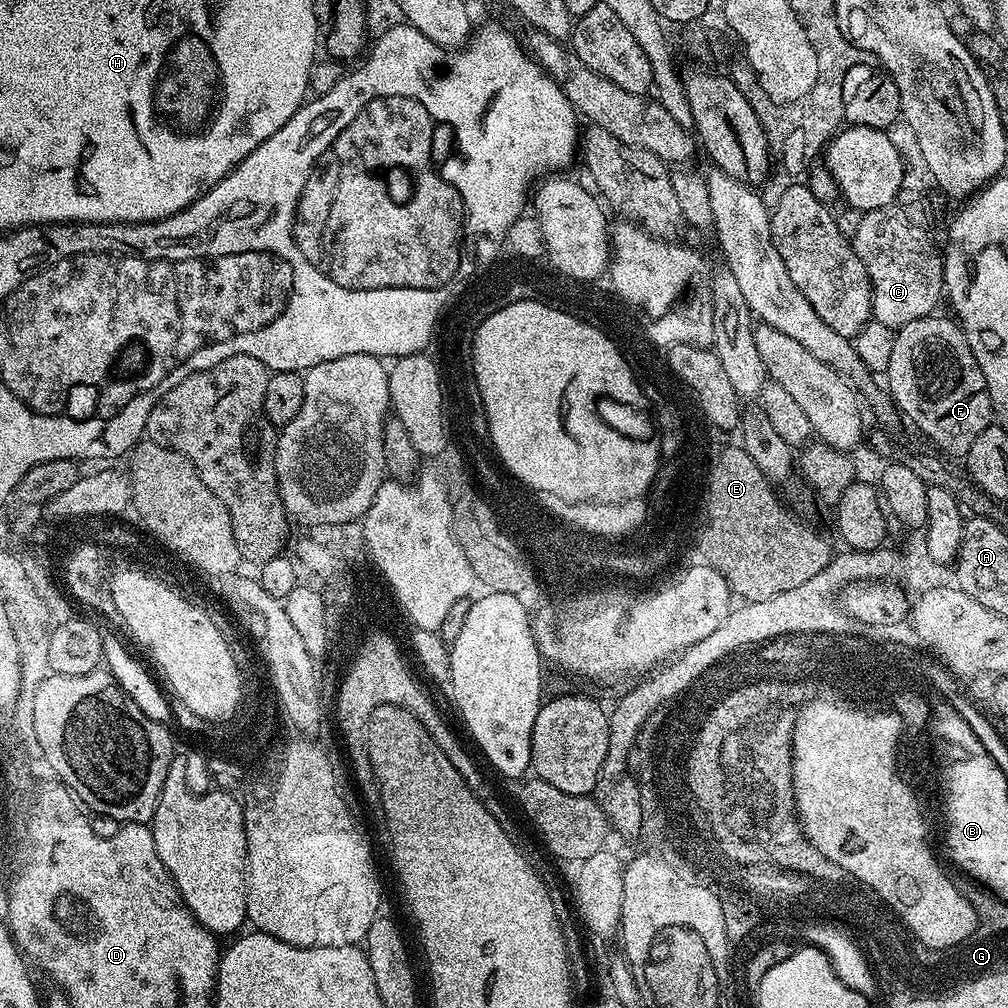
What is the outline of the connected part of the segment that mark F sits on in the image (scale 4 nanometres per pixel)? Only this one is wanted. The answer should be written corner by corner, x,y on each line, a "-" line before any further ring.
940,315
923,316
895,329
894,350
890,354
890,366
886,373
888,392
892,395
891,403
902,413
903,419
908,419
922,435
929,436
945,457
964,458
974,438
978,438
978,434
982,434
982,430
993,423
994,413
986,378
982,378
982,370
966,342
966,334
955,319
947,320

